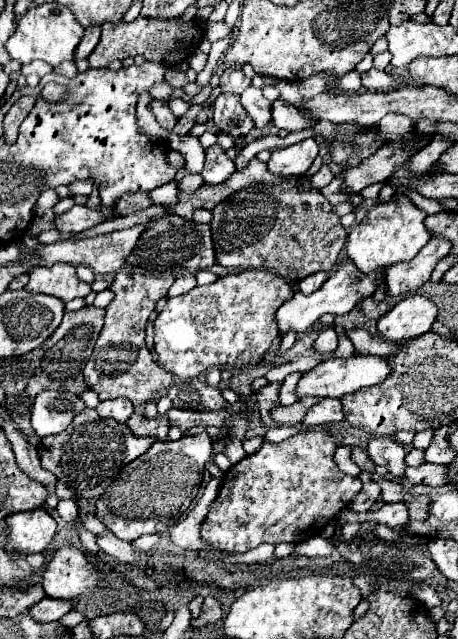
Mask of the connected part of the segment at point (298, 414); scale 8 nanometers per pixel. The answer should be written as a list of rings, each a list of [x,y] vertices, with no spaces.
[[[305,398],[305,400],[297,400],[295,404],[291,406],[279,406],[279,408],[273,408],[273,418],[277,424],[283,424],[283,426],[295,426],[297,422],[301,422],[305,418],[305,414],[309,412],[309,408],[313,404],[317,404],[321,400],[317,398]]]

